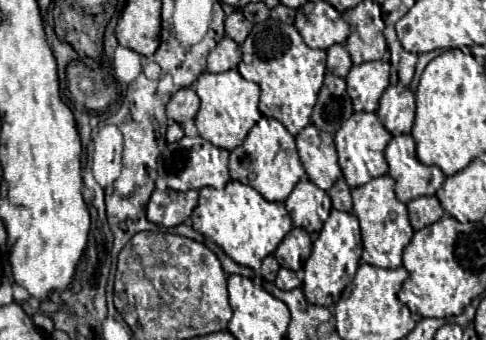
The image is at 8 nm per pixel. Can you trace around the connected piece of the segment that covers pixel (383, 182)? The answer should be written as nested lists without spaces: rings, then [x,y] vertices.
[[[386,174],[386,176],[378,176],[370,180],[364,186],[354,188],[352,202],[354,202],[352,212],[358,216],[358,222],[362,228],[362,244],[364,244],[362,260],[378,268],[400,268],[402,252],[412,240],[414,230],[408,222],[406,204],[400,202],[394,194],[394,180]]]

